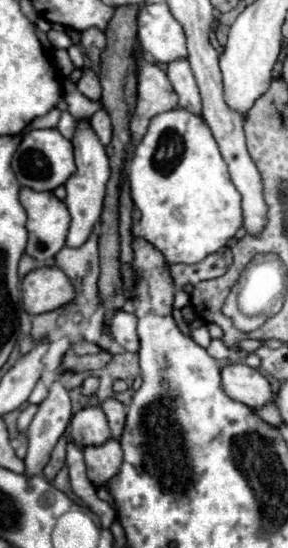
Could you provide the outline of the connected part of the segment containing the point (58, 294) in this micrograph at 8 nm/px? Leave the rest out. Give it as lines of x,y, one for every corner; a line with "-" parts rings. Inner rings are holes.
39,267
21,281
23,307
29,315
55,311
75,297
75,285
57,267

